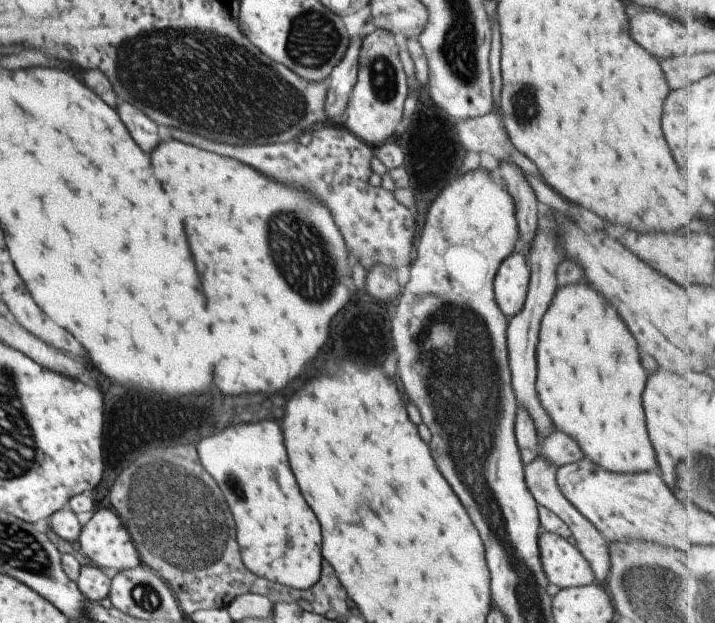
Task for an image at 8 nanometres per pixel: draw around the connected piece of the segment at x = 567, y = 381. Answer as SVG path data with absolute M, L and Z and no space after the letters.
M565 284L557 288L554 298L543 314L539 326L539 338L536 347L536 364L537 379L536 390L538 390L538 400L544 406L548 418L552 420L552 426L558 432L566 432L568 436L572 436L572 440L580 446L580 450L584 452L584 457L592 460L596 466L602 466L608 472L615 474L628 474L628 472L652 472L658 469L657 457L652 442L648 438L646 432L646 424L644 424L644 410L642 410L642 402L640 402L640 392L644 390L644 380L646 380L646 372L640 364L640 356L638 356L638 348L634 338L628 334L626 326L622 326L616 310L612 310L612 306L608 306L608 302L604 302L604 298L600 298L592 288L588 290L588 286L584 284Z

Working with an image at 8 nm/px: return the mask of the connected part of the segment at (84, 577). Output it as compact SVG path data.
M87 560L87 564L81 566L76 584L80 593L88 601L100 603L102 600L109 598L111 580L110 573L102 571Z

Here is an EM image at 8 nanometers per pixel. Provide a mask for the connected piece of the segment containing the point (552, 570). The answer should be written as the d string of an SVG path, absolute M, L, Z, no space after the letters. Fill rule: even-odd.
M542 531L538 538L542 570L550 584L561 589L596 583L596 576L576 544L554 532Z

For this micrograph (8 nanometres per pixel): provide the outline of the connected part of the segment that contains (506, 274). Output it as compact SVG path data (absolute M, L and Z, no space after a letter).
M520 252L507 256L494 278L496 304L509 318L522 310L528 294L531 270L524 258Z

